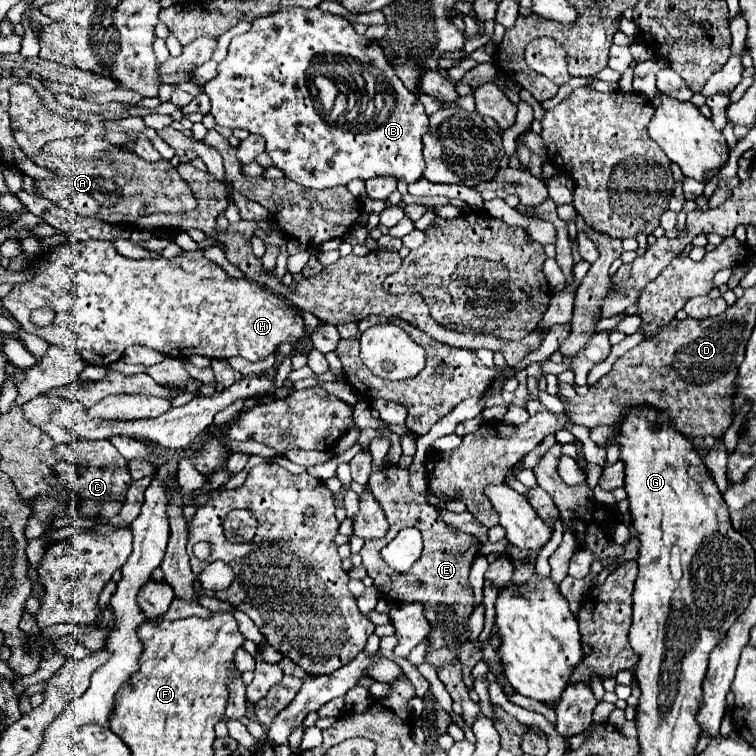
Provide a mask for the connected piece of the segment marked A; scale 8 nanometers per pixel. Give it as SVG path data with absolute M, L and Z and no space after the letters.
M113 146L105 152L101 160L81 160L81 158L55 158L41 154L35 158L41 166L51 166L57 176L51 180L35 182L37 192L51 200L55 206L67 210L73 216L91 216L91 218L115 218L113 224L125 224L123 218L141 218L153 212L187 212L197 206L197 200L169 164L169 160L147 162L135 152Z

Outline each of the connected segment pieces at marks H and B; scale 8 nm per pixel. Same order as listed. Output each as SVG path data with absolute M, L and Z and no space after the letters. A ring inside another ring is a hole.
M107 240L65 242L35 258L29 268L31 280L13 284L13 290L1 300L3 306L25 332L31 332L49 344L65 348L73 346L87 364L109 366L123 356L125 348L133 344L153 348L171 358L189 358L193 354L201 354L207 358L241 356L257 362L273 354L281 342L289 340L291 344L301 344L307 340L305 320L293 304L257 282L227 276L215 262L203 256L203 250L181 252L181 256L169 260L131 260L121 256ZM41 306L55 312L55 320L47 328L37 328L29 318L31 312Z
M281 8L279 12L271 14L271 16L263 16L259 18L259 30L249 30L247 34L234 37L228 47L228 54L225 60L218 63L217 76L205 84L205 92L211 98L211 114L215 116L215 122L219 126L227 126L227 128L245 128L253 134L259 134L267 140L267 154L273 160L273 166L281 168L285 172L287 178L295 180L301 186L307 188L333 188L339 184L347 184L355 178L373 178L373 176L395 176L399 180L405 180L407 184L419 180L423 176L425 170L425 162L423 162L423 154L421 154L421 136L429 130L429 118L425 114L423 104L419 102L419 96L413 96L413 92L409 92L405 88L405 84L401 84L401 78L393 72L393 68L389 68L389 62L385 60L385 52L379 46L379 42L369 40L367 36L359 36L351 22L345 20L343 16L337 14L329 14L329 12L321 12L319 8ZM317 74L329 76L339 90L343 92L343 96L347 96L345 100L349 102L343 110L343 114L333 114L329 110L325 110L319 104L317 98L317 88L313 84L313 78Z

